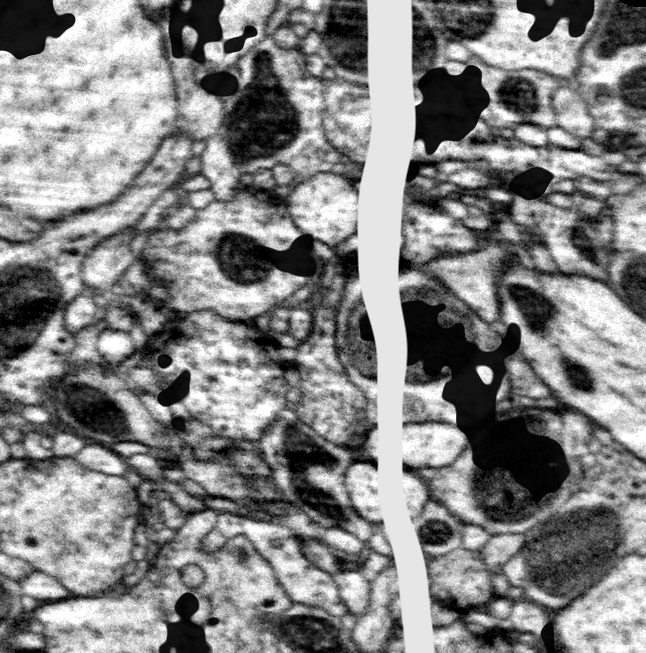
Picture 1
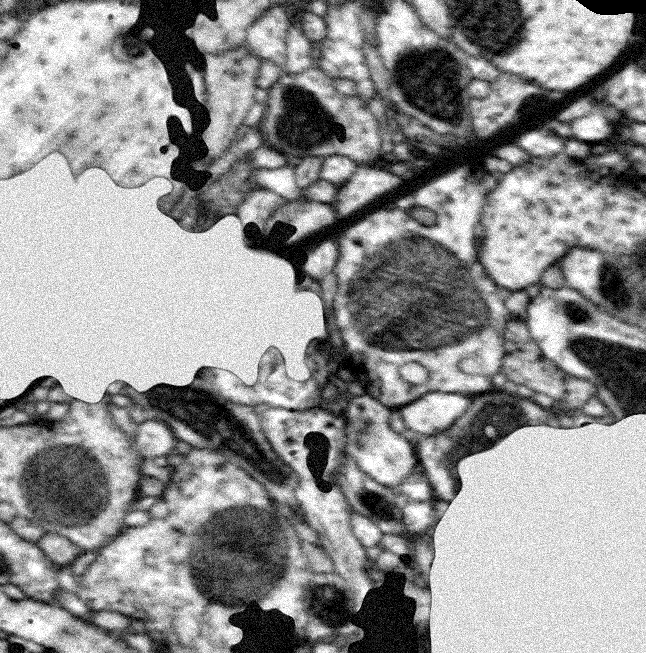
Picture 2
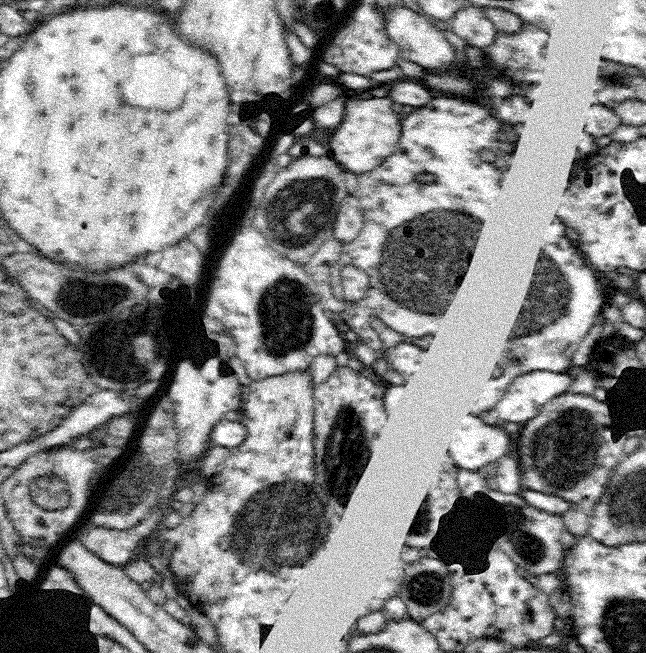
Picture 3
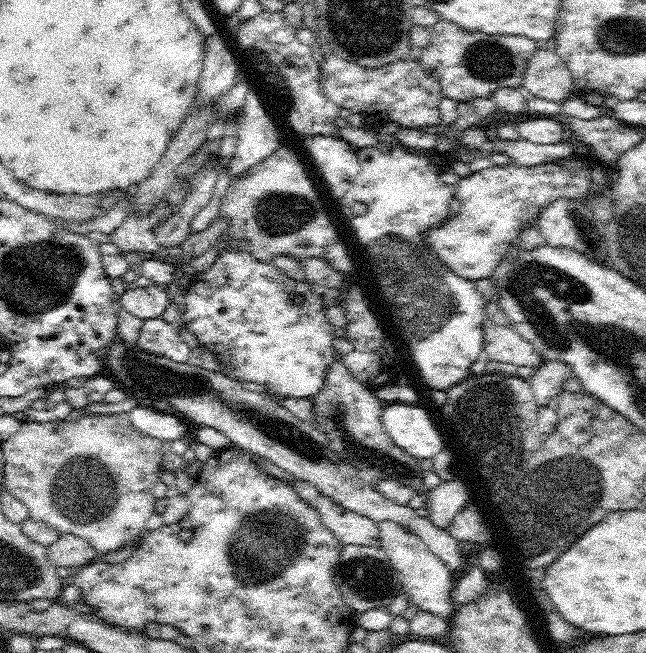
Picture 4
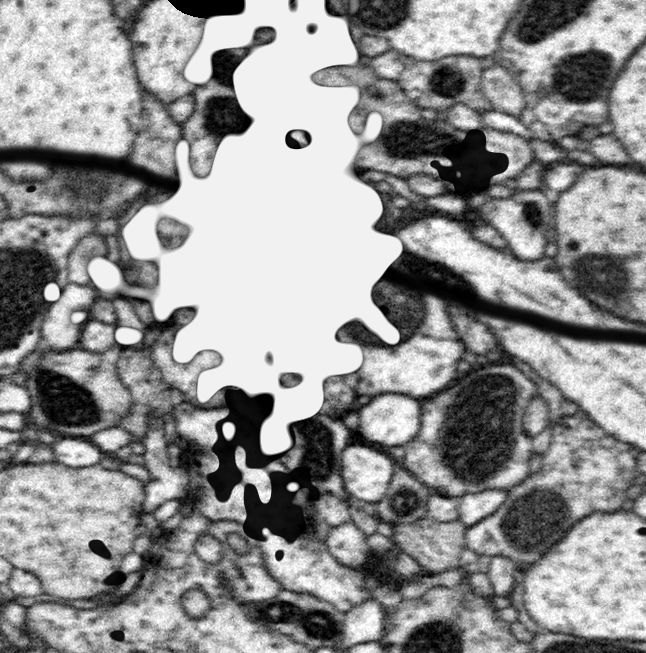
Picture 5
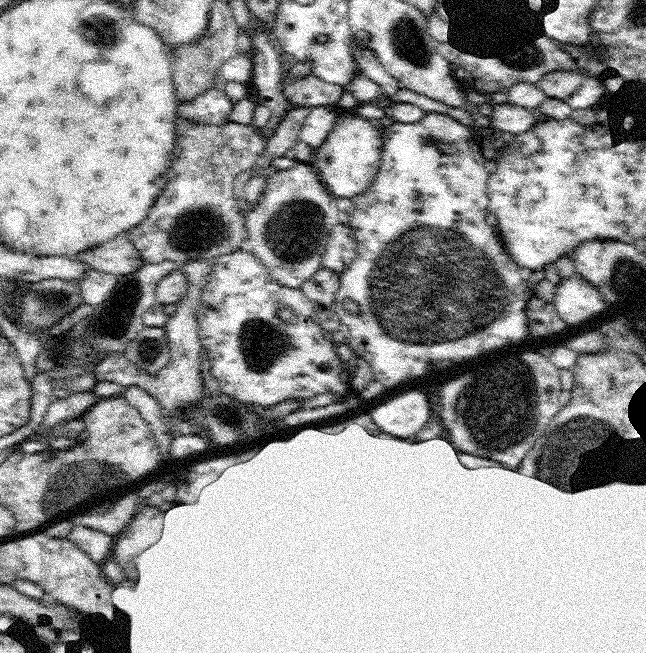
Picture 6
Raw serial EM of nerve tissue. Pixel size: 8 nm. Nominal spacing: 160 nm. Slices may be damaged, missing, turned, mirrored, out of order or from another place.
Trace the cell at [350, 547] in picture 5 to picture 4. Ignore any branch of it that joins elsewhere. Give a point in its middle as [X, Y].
[427, 581]

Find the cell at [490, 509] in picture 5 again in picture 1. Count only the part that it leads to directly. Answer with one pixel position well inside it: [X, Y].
[500, 549]

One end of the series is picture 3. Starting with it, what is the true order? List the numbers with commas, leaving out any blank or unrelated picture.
3, 6, 2, 4, 1, 5

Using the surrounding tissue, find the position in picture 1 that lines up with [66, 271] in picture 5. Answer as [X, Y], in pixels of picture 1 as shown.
[77, 283]

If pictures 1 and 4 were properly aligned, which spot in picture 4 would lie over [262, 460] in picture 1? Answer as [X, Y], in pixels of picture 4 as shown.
[296, 410]

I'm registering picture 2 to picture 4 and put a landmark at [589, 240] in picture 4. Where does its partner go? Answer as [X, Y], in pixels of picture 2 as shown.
[605, 269]

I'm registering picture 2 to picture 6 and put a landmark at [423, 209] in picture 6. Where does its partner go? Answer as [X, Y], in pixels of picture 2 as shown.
[416, 217]

